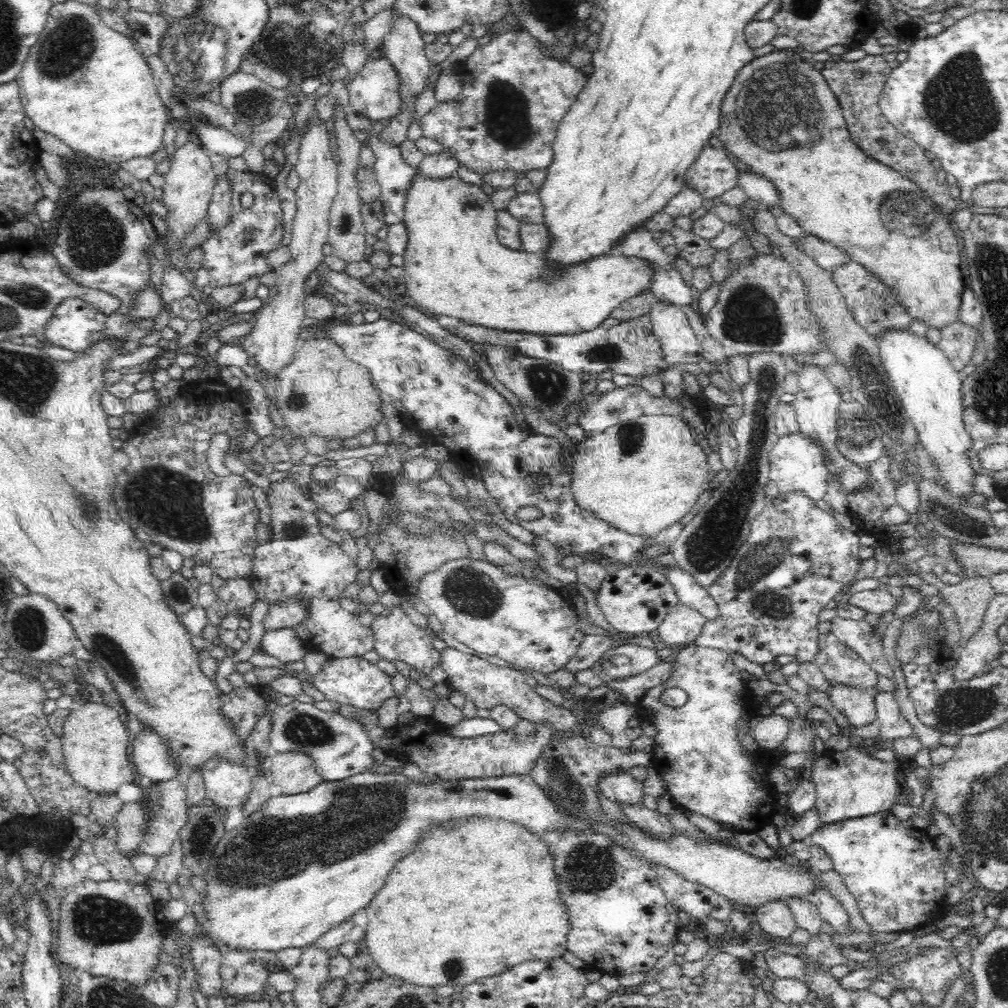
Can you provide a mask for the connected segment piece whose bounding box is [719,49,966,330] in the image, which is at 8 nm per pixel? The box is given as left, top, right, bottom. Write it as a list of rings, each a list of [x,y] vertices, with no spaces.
[[[774,49],[764,56],[754,57],[752,62],[745,64],[738,71],[732,86],[722,101],[719,130],[719,139],[729,154],[734,155],[740,162],[748,165],[748,169],[752,173],[761,175],[770,180],[773,186],[776,186],[781,195],[780,209],[782,213],[788,214],[796,220],[804,233],[840,247],[842,251],[850,255],[850,260],[866,267],[874,277],[880,279],[887,288],[893,291],[897,302],[900,302],[900,305],[906,308],[913,319],[922,319],[928,325],[928,328],[934,327],[940,330],[959,319],[962,292],[966,288],[966,277],[960,271],[961,250],[958,246],[959,240],[956,238],[956,232],[950,228],[949,221],[945,219],[943,211],[938,210],[936,203],[926,198],[914,182],[907,180],[886,164],[881,164],[878,160],[872,160],[856,145],[856,141],[852,139],[852,135],[846,127],[846,119],[838,97],[836,97],[820,70],[817,70],[813,63],[810,63],[810,60],[803,59],[800,56],[800,49]]]

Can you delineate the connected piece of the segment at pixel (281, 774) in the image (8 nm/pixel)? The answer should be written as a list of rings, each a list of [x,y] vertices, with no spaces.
[[[303,752],[278,753],[272,758],[271,765],[269,782],[280,786],[282,795],[308,792],[324,782],[316,773],[312,758]]]

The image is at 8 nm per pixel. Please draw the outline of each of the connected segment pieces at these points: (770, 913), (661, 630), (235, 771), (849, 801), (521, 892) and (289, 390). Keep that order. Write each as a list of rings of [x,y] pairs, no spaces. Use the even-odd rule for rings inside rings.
[[[772,900],[758,906],[753,913],[758,920],[758,926],[770,938],[790,938],[797,928],[796,920],[785,901]]]
[[[679,602],[670,609],[653,636],[660,646],[677,649],[694,643],[704,624],[707,624],[704,615]]]
[[[220,756],[210,757],[202,768],[205,781],[205,794],[212,800],[212,804],[225,808],[230,811],[234,806],[241,808],[247,801],[249,792],[252,788],[252,773],[249,769],[241,766],[240,763],[228,761]]]
[[[856,746],[841,751],[823,752],[813,762],[810,778],[817,787],[815,805],[820,811],[820,825],[890,810],[902,791],[899,770],[898,761],[882,761],[858,751]]]
[[[456,818],[456,820],[448,820],[446,826],[434,826],[432,830],[426,830],[420,836],[416,850],[412,850],[408,856],[404,856],[396,862],[381,889],[365,908],[368,924],[363,939],[370,956],[384,974],[422,987],[452,986],[459,989],[478,979],[506,972],[509,968],[529,960],[562,957],[562,954],[567,950],[567,934],[570,923],[567,906],[564,904],[563,900],[560,902],[558,880],[556,880],[552,856],[540,838],[534,838],[534,834],[530,834],[526,828],[520,828],[518,824],[512,824],[512,822],[504,822],[501,818],[498,820],[494,820],[494,818],[472,818],[472,820]]]
[[[326,336],[310,338],[298,346],[294,360],[276,374],[276,406],[291,436],[321,436],[328,440],[346,440],[385,422],[384,414],[380,411],[383,400],[380,398],[378,389],[373,385],[370,371],[346,358],[343,349],[331,338]]]

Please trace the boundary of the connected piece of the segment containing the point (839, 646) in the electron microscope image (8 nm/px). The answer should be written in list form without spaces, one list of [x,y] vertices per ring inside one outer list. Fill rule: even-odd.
[[[830,632],[820,634],[819,646],[815,664],[830,683],[872,691],[879,675],[854,650],[838,641]]]

